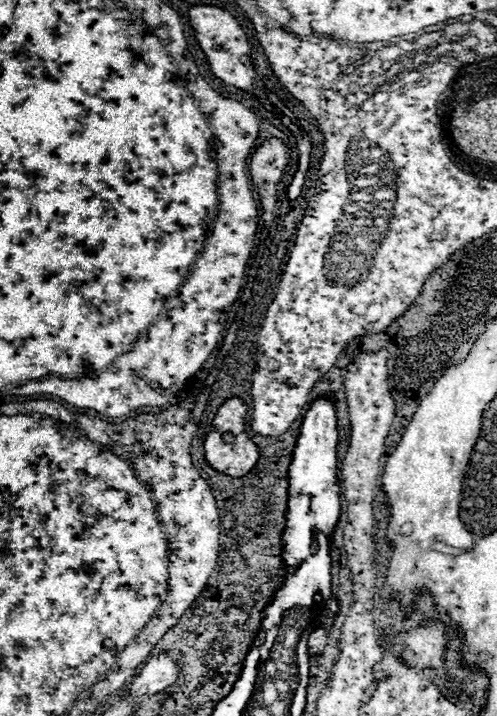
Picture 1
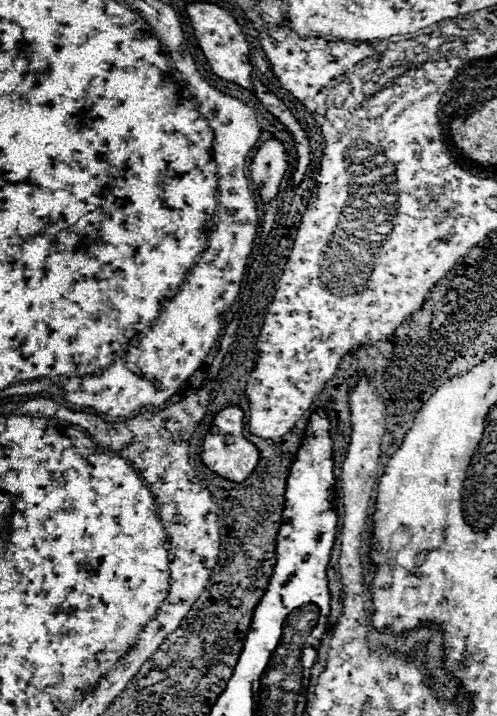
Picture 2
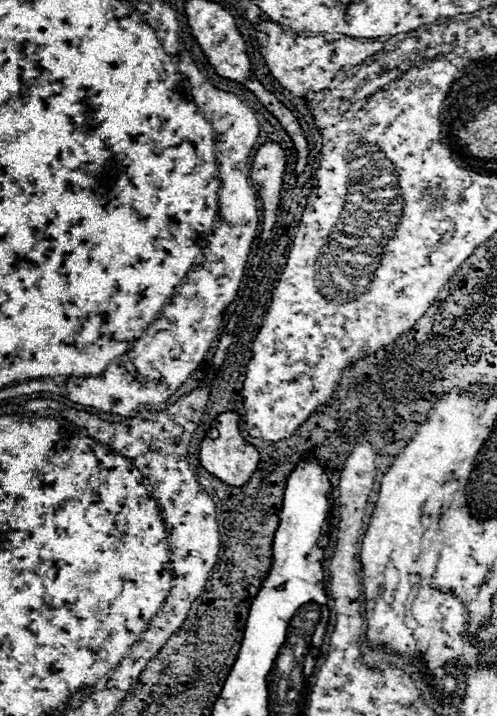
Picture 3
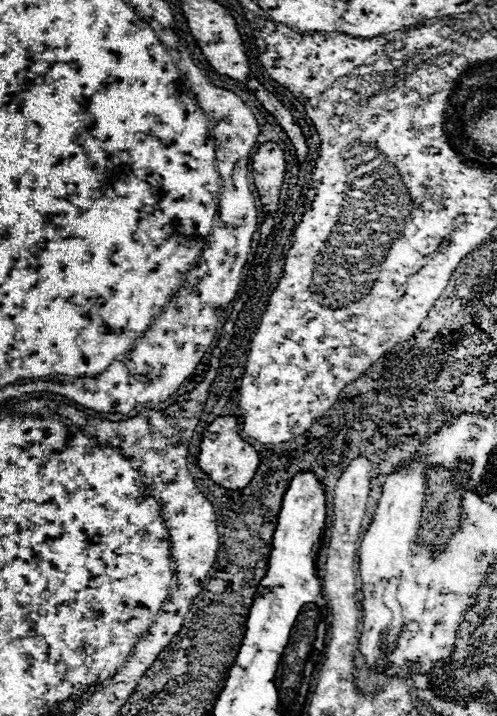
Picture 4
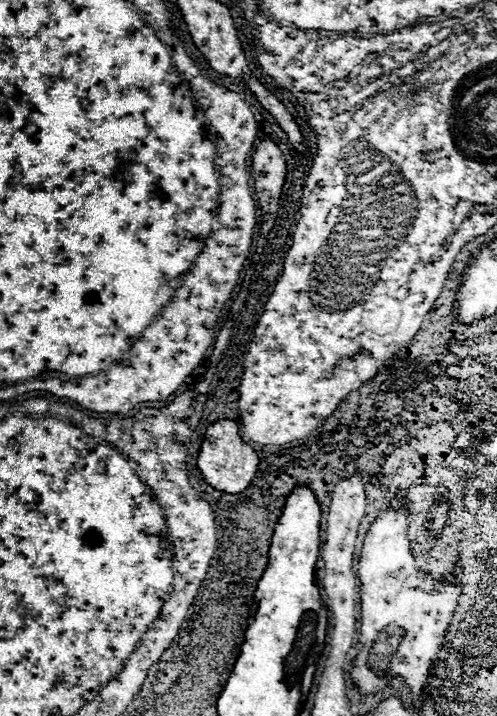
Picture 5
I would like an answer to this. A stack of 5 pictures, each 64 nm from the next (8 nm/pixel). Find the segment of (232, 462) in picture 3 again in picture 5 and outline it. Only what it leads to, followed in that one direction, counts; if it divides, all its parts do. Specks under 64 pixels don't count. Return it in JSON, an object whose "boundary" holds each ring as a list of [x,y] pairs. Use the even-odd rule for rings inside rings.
{"boundary":[[[218,420],[204,434],[204,442],[200,446],[196,466],[200,468],[204,480],[210,482],[210,486],[214,486],[216,490],[224,490],[228,494],[238,494],[256,476],[258,462],[260,462],[258,454],[246,442],[242,442],[236,422],[234,420]]]}

